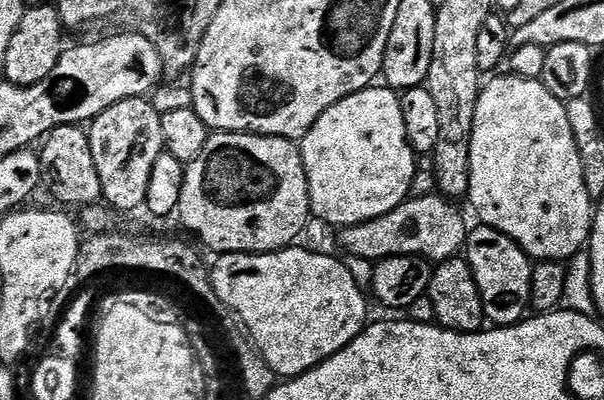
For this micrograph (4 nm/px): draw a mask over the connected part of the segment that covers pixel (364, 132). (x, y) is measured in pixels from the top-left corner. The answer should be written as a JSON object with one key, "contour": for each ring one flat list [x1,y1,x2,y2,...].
{"contour":[[372,86,346,96,341,102,329,106,325,114,307,131,301,141,303,165,309,182,309,198,314,219,327,224,360,224,381,214,389,214,410,194,410,182,416,172,417,153,411,148,405,134,405,118,401,118,400,93,386,86]]}

